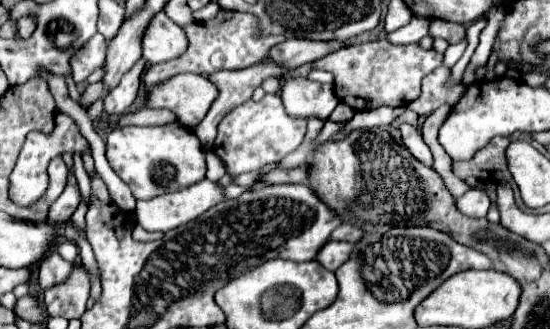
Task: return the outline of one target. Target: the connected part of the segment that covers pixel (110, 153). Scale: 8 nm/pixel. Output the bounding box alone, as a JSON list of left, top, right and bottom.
[106,123,206,199]

